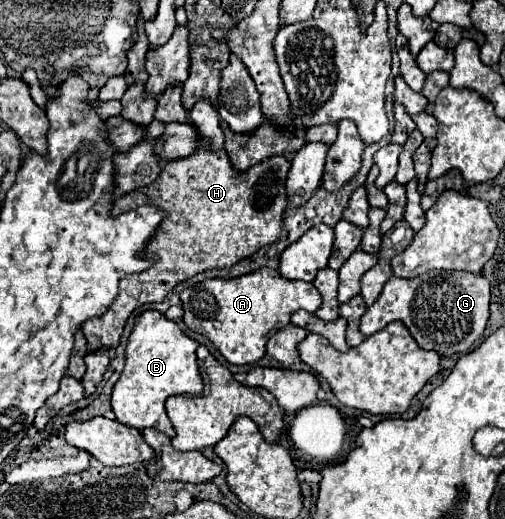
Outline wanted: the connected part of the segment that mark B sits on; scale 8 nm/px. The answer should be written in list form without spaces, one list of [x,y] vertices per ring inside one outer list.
[[[144,311],[128,337],[126,365],[112,389],[112,411],[116,413],[116,419],[136,429],[154,427],[168,437],[174,437],[176,431],[166,417],[164,403],[168,397],[178,393],[202,395],[202,377],[196,363],[196,349],[198,343],[184,335],[174,321],[168,321],[158,311]]]

